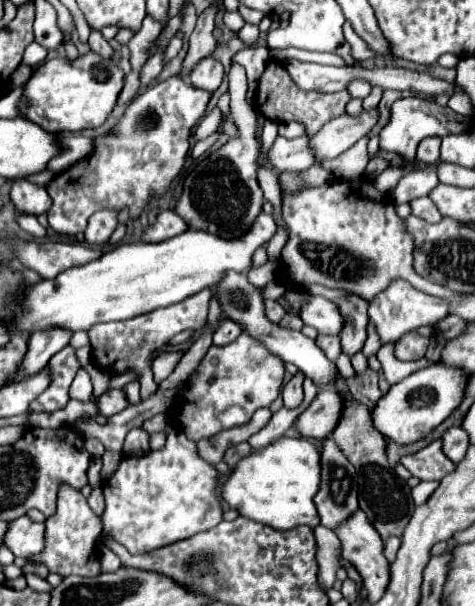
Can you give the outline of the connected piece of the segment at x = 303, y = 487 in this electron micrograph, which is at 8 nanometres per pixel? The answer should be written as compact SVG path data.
M279 438L265 446L263 450L251 452L247 458L243 458L233 474L227 478L223 486L223 500L229 508L235 508L241 516L247 516L251 520L263 522L275 530L291 530L295 526L309 526L315 528L319 524L317 508L315 508L315 494L319 490L321 482L321 458L319 458L319 448L307 440L307 438Z

